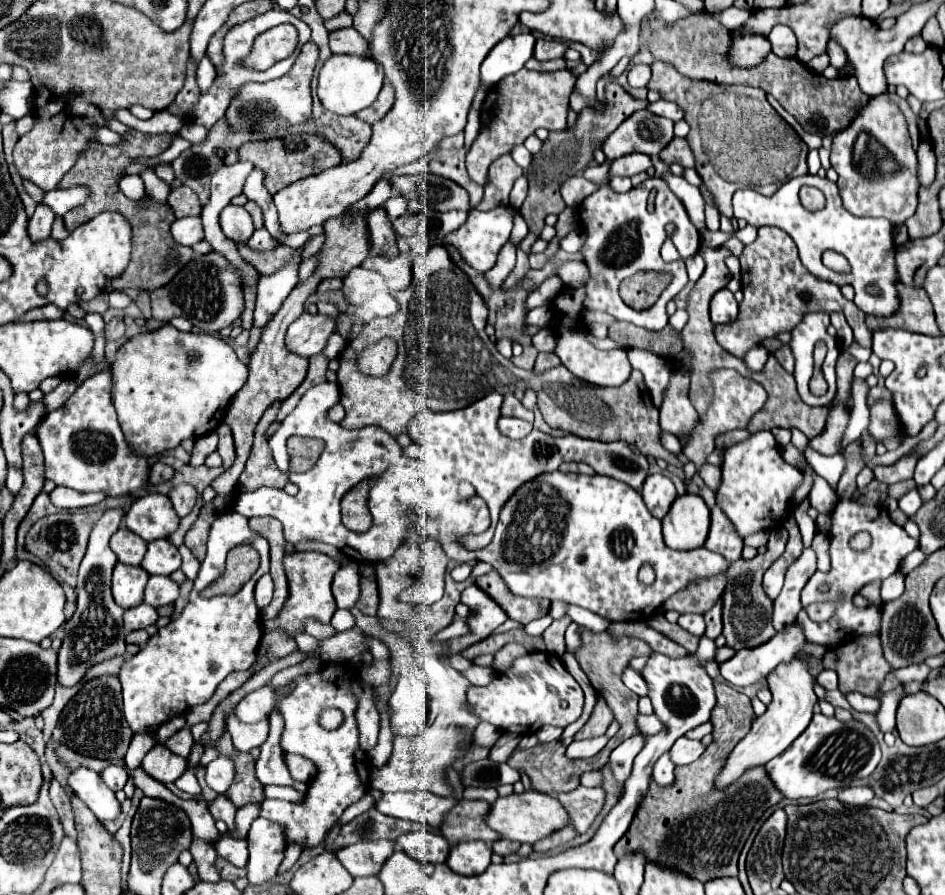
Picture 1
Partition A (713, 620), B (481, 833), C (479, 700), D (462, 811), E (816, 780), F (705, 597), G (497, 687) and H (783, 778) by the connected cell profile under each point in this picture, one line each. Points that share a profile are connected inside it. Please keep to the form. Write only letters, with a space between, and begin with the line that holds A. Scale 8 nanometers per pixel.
A
B D
C G
E H
F

